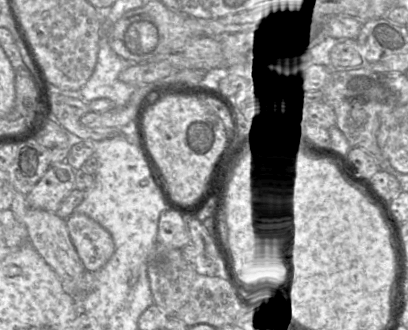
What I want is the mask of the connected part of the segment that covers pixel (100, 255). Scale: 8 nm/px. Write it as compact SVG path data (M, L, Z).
M74 213L66 219L72 243L89 272L101 269L115 251L110 233L84 214Z

